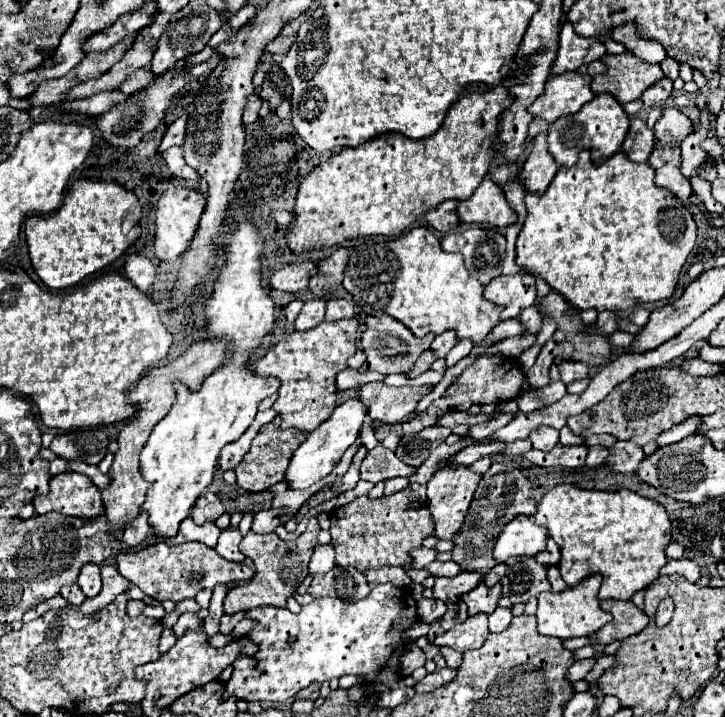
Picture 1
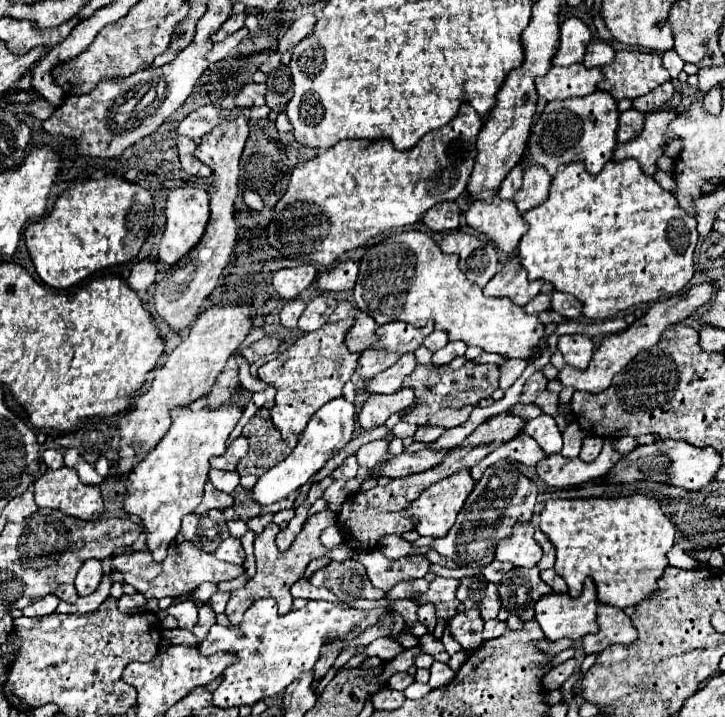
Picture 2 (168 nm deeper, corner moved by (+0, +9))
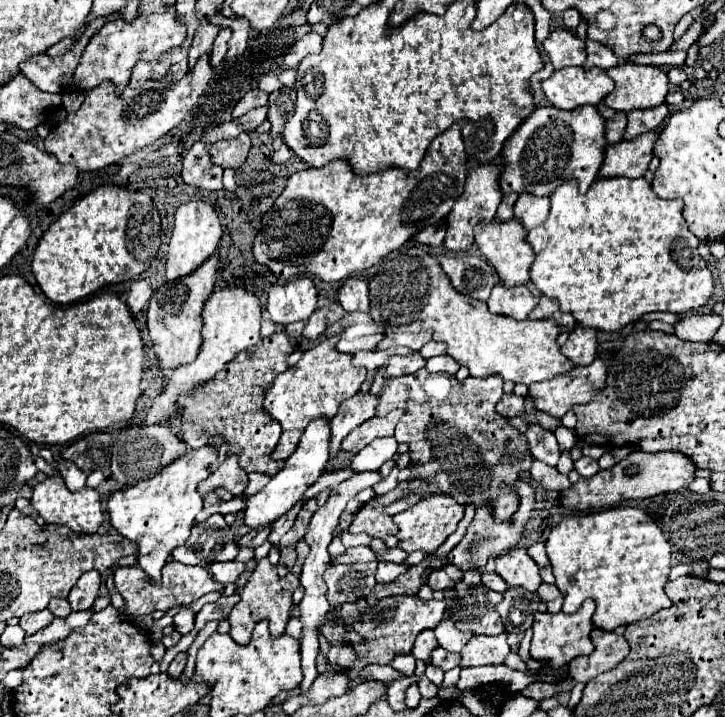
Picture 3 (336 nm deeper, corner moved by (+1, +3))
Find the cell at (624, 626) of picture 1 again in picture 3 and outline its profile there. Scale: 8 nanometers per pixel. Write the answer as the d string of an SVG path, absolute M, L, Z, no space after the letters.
M594 628L590 632L590 640L594 644L594 652L590 656L578 656L568 664L568 678L582 684L594 680L602 672L612 670L612 666L618 666L630 650L624 636L614 632Z

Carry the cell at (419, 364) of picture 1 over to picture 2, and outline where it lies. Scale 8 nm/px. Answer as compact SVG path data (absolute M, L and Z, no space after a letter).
M403 354L399 358L399 364L383 370L381 374L377 374L375 378L369 380L367 384L367 392L377 392L377 394L389 394L389 392L397 392L401 388L401 382L415 370L417 362L415 362L415 354Z

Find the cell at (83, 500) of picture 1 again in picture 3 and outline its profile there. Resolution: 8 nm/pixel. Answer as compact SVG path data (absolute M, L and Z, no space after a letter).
M52 476L52 478L46 478L44 482L36 484L32 490L34 490L34 494L32 494L30 502L32 502L34 510L44 518L46 524L62 524L78 534L94 534L104 520L102 506L100 506L100 494L92 488L82 488L78 492L70 492L60 476Z

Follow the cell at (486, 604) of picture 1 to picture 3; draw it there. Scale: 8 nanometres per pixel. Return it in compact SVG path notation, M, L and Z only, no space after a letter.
M464 582L454 586L450 620L456 622L456 628L462 632L476 634L500 634L504 624L496 612L496 604L502 602L502 594L478 584L468 586Z

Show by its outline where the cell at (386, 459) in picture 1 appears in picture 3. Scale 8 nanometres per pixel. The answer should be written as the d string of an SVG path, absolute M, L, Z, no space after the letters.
M349 467L347 469L331 473L323 472L318 480L310 488L308 488L302 498L302 501L304 503L326 489L331 490L332 488L334 488L334 486L337 486L344 480L352 477L356 472L354 472L354 470Z

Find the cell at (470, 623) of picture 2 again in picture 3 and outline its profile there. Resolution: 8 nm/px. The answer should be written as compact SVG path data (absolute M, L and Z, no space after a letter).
M442 620L434 628L434 634L436 634L438 646L442 646L448 652L460 652L466 646L466 642L470 640L470 636L472 636L470 632L456 630L456 626L454 626L452 620Z

